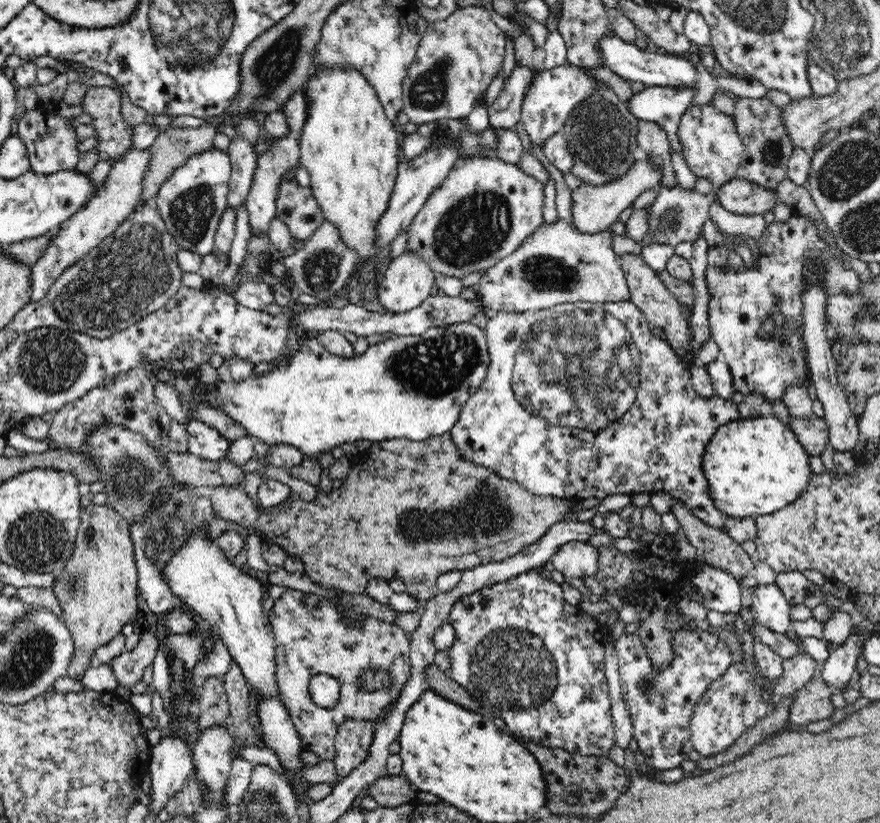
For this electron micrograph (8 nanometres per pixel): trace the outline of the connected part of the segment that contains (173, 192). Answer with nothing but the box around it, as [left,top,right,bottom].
[151,146,232,256]

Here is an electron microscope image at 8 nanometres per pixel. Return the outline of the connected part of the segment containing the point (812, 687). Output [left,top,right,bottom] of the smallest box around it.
[789,677,835,724]

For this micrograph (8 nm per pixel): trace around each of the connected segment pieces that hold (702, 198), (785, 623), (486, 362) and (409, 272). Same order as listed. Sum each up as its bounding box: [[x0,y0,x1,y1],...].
[[648,185,715,246],[752,583,791,635],[192,321,490,458],[378,251,436,314]]

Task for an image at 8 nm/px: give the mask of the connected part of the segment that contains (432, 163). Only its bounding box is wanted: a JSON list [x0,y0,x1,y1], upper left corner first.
[375,144,460,248]

